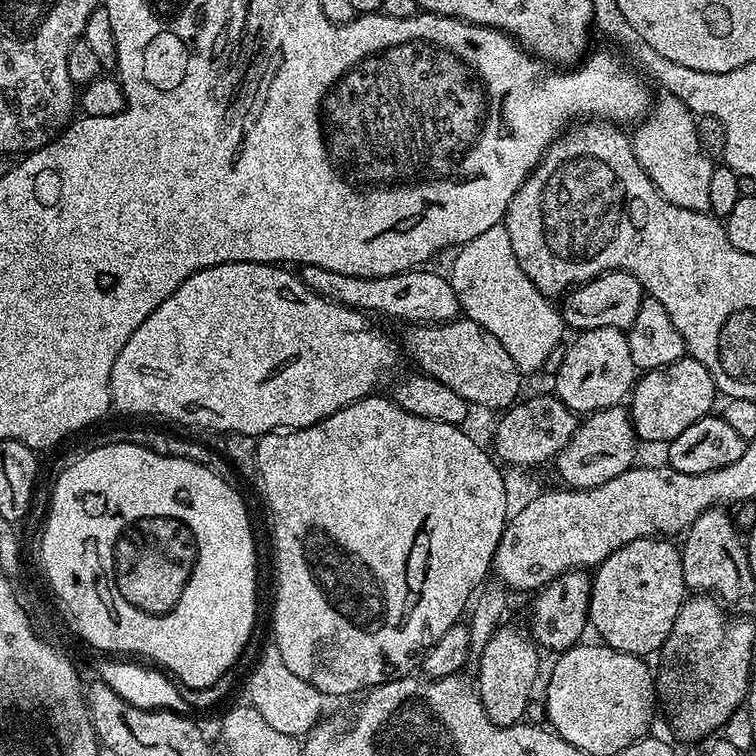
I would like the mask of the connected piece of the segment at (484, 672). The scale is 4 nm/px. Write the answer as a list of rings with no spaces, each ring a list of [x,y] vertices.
[[[501,626],[490,638],[490,642],[486,642],[486,646],[479,649],[480,669],[476,672],[476,680],[474,679],[474,687],[480,694],[480,701],[490,722],[494,722],[500,728],[519,724],[525,719],[524,711],[527,710],[528,703],[532,700],[532,691],[535,690],[536,679],[540,676],[540,655],[542,655],[536,641],[523,627],[522,629],[508,627]]]

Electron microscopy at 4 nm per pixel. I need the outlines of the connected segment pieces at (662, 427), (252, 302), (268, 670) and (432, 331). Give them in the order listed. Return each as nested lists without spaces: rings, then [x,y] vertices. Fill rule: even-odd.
[[[686,354],[664,368],[647,369],[637,379],[636,387],[630,393],[632,428],[641,441],[671,442],[682,434],[682,430],[686,430],[686,426],[694,426],[694,422],[709,415],[715,400],[718,400],[718,393],[710,370]]]
[[[238,262],[219,264],[186,278],[186,282],[182,282],[182,286],[178,286],[178,290],[174,290],[174,294],[170,294],[170,298],[166,298],[166,302],[162,302],[162,306],[158,306],[158,310],[154,310],[150,318],[146,318],[146,322],[138,326],[138,330],[134,330],[134,334],[130,334],[130,342],[126,342],[126,346],[122,346],[122,354],[114,358],[114,370],[110,370],[110,390],[115,411],[129,412],[132,416],[165,416],[166,419],[177,420],[180,424],[213,428],[219,434],[237,432],[259,438],[277,430],[314,426],[330,418],[330,414],[373,395],[379,389],[376,387],[379,386],[380,379],[396,364],[396,348],[392,345],[391,338],[382,329],[375,328],[365,313],[314,294],[314,290],[306,287],[303,279],[292,272],[295,271],[275,264]]]
[[[275,641],[266,642],[262,648],[263,654],[248,680],[249,705],[255,707],[273,729],[302,738],[321,719],[326,698],[316,687],[310,686],[287,669]]]
[[[457,318],[447,320],[445,324],[417,324],[413,323],[404,332],[404,348],[408,351],[408,356],[417,364],[419,371],[425,376],[432,376],[438,382],[450,386],[454,394],[458,394],[462,399],[468,401],[469,405],[480,408],[500,408],[504,410],[509,407],[521,395],[520,379],[522,373],[519,366],[506,354],[506,346],[490,334],[478,322],[467,318]]]

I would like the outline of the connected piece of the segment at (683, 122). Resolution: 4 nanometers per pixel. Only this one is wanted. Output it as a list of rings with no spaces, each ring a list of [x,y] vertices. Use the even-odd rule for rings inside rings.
[[[660,94],[648,109],[648,115],[635,125],[631,133],[632,149],[646,174],[661,196],[674,206],[695,212],[708,212],[710,206],[710,174],[714,162],[702,154],[696,133],[697,117],[678,98]]]

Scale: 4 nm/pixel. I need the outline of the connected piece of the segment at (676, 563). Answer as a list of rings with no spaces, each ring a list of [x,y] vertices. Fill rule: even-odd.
[[[649,538],[635,540],[610,554],[602,563],[596,565],[592,576],[592,593],[588,607],[588,619],[591,627],[601,641],[608,647],[625,652],[631,656],[648,658],[648,655],[659,653],[670,634],[670,626],[678,614],[678,610],[686,599],[684,575],[682,574],[682,558],[679,547],[668,538]]]

